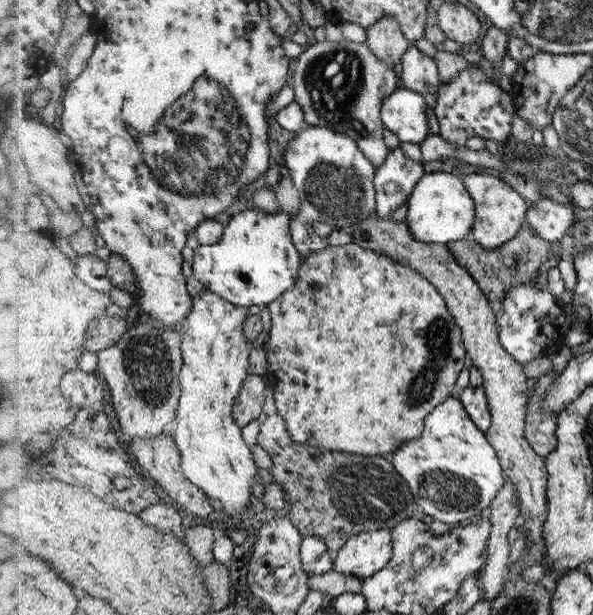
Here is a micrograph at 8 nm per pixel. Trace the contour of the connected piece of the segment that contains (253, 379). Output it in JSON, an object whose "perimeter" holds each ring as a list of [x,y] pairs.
{"perimeter":[[[251,374],[246,379],[235,406],[234,416],[238,424],[248,426],[250,422],[258,420],[262,414],[264,400],[266,400],[266,382],[263,375]]]}

